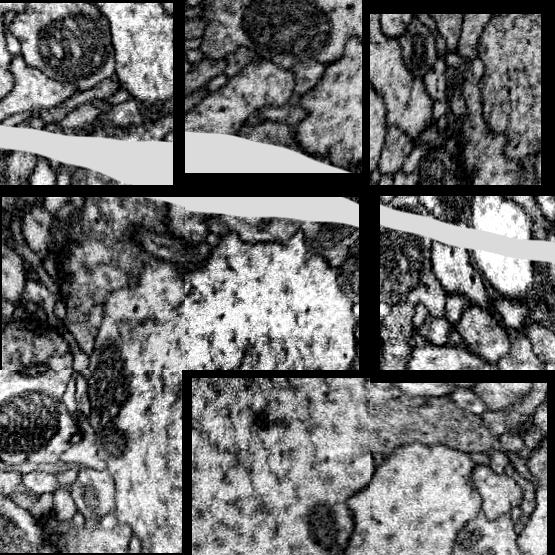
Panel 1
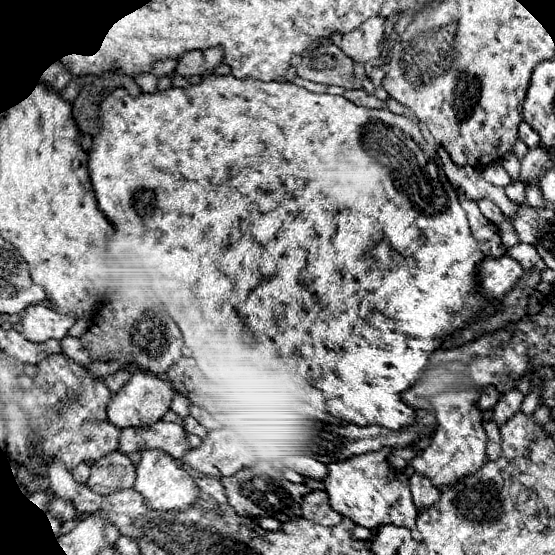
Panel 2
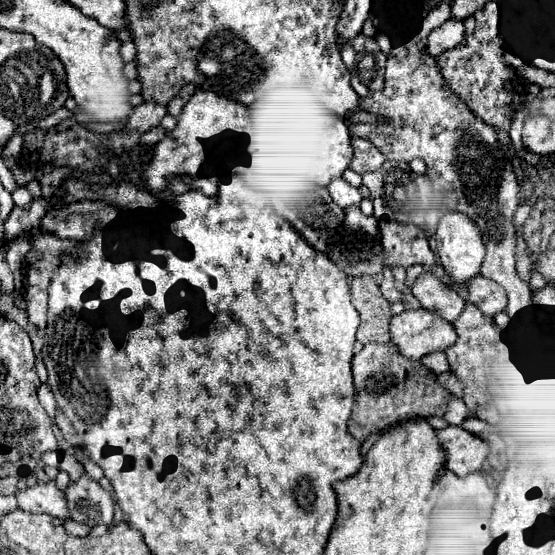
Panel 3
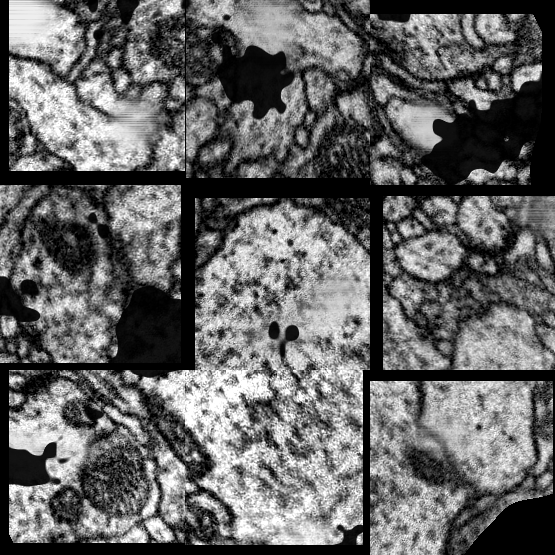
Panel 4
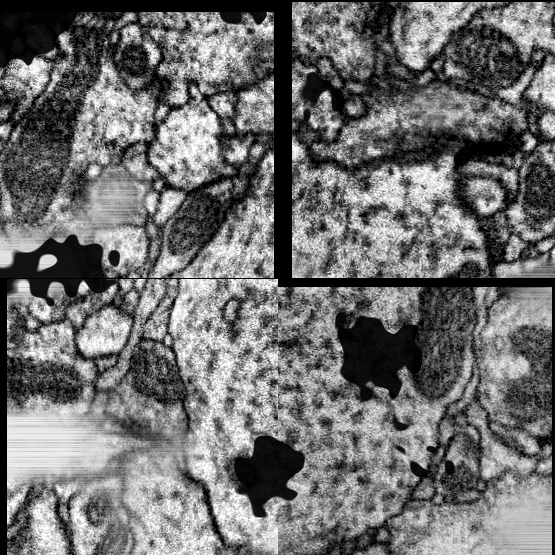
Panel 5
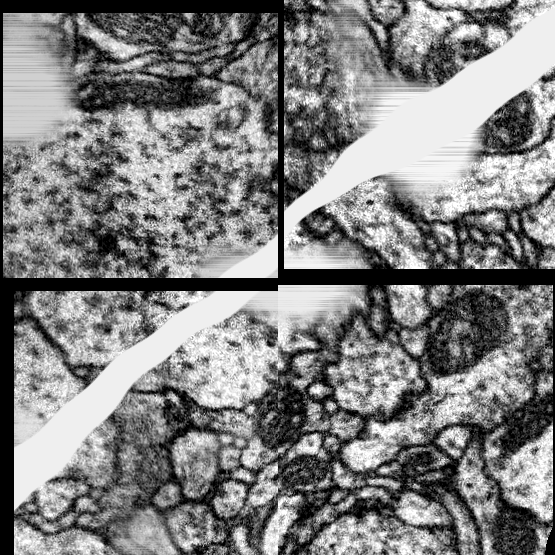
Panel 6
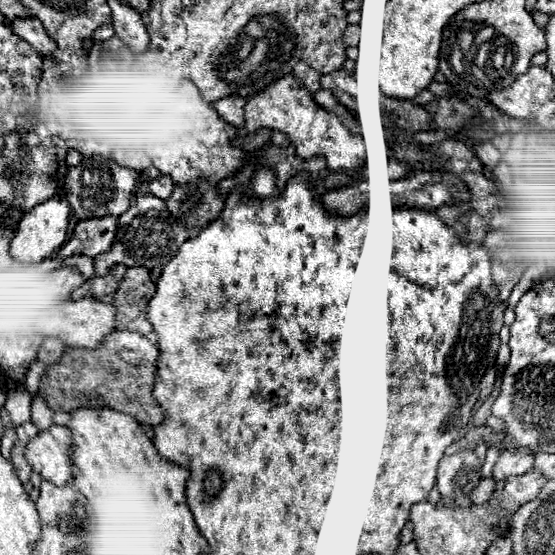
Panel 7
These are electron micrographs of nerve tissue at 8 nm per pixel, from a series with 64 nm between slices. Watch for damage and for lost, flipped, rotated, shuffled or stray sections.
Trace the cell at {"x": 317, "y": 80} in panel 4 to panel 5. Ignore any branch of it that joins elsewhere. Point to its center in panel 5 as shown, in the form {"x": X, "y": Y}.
{"x": 134, "y": 163}

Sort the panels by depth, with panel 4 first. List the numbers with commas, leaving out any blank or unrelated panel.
4, 6, 1, 7, 3, 2, 5

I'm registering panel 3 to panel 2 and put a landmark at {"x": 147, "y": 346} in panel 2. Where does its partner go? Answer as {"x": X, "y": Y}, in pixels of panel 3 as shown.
{"x": 387, "y": 372}

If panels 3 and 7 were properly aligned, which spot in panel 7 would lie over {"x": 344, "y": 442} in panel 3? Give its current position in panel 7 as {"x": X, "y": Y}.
{"x": 175, "y": 430}

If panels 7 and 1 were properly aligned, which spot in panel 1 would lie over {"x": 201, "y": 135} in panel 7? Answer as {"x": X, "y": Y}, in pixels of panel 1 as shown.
{"x": 343, "y": 97}

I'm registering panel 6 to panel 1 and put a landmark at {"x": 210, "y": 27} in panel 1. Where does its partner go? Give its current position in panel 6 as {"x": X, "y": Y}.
{"x": 491, "y": 242}

